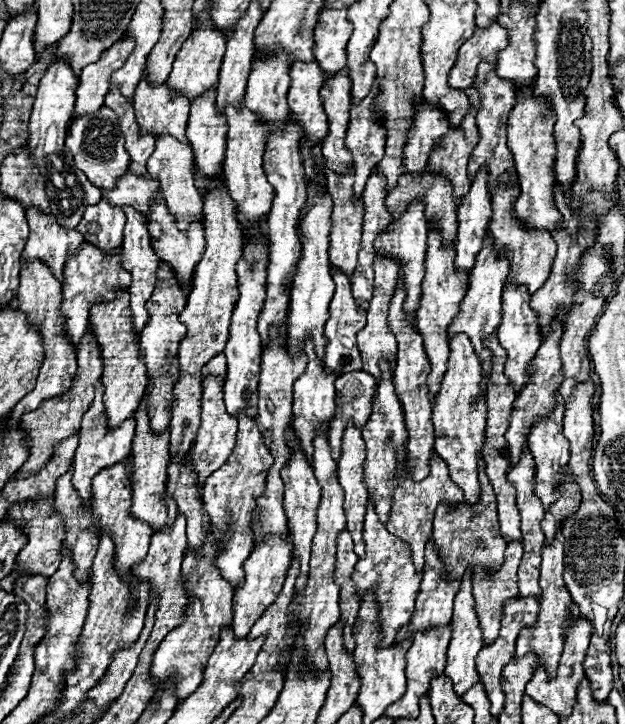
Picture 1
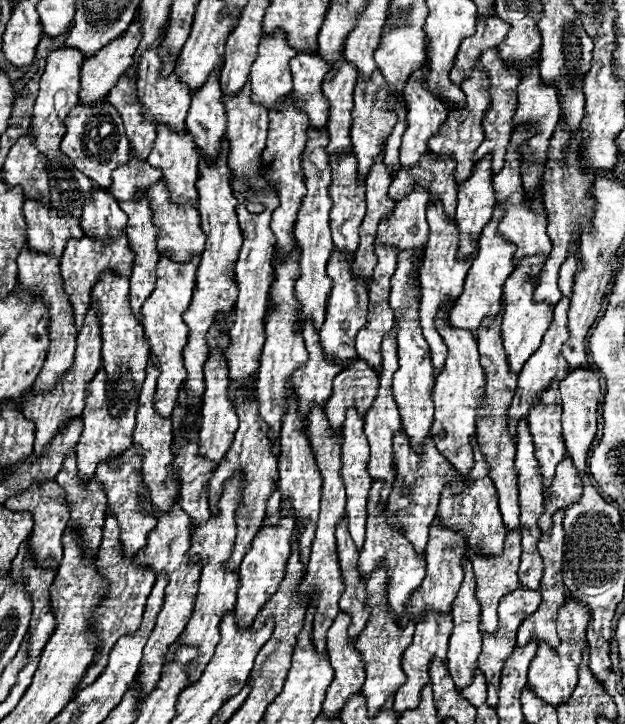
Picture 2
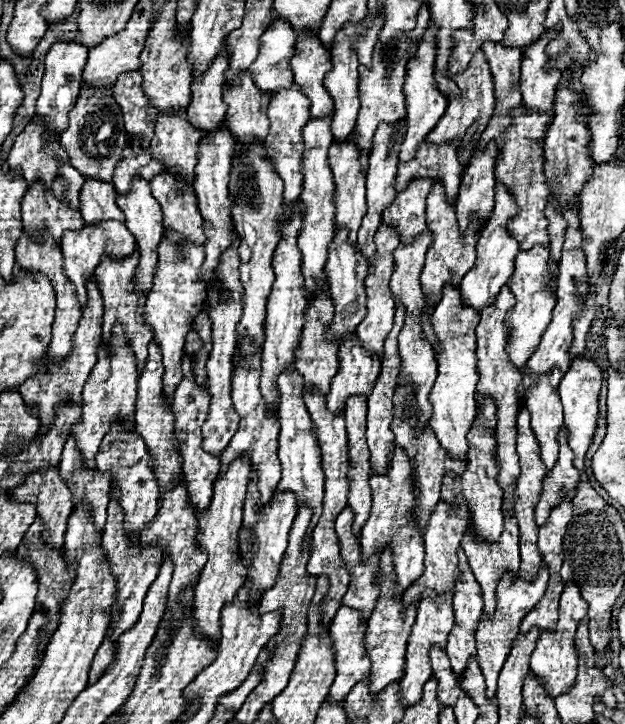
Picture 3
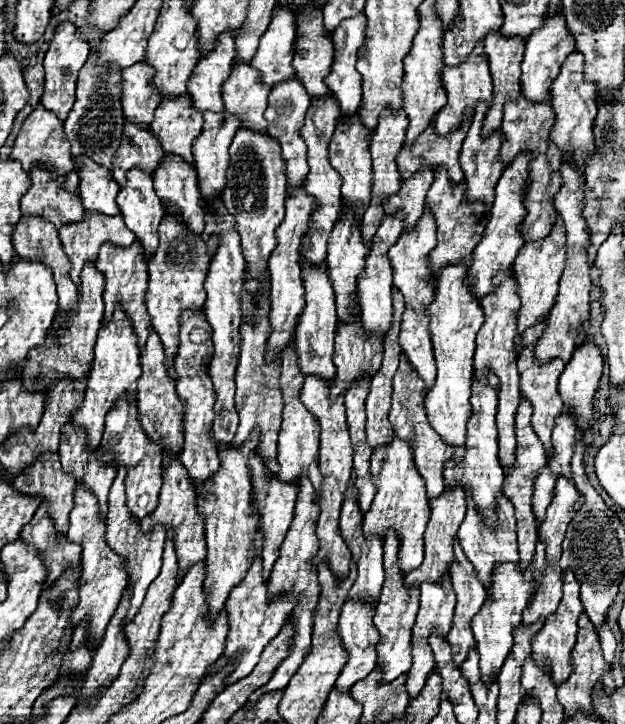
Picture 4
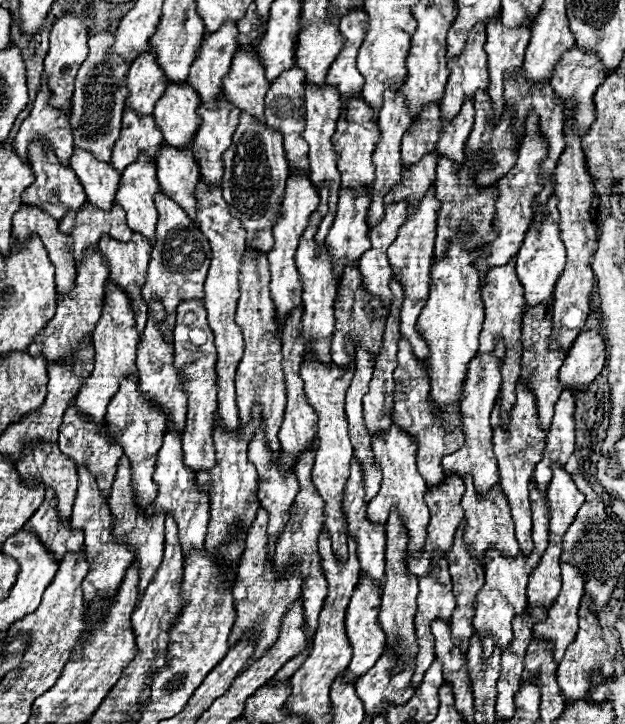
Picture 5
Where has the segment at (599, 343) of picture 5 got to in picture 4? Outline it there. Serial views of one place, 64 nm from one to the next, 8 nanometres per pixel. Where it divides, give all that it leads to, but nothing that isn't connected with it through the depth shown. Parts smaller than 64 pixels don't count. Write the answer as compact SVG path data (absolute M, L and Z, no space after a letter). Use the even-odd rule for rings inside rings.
M586 336L560 374L558 390L564 404L570 404L578 428L588 428L592 418L592 398L602 376L602 366L604 358L600 346Z

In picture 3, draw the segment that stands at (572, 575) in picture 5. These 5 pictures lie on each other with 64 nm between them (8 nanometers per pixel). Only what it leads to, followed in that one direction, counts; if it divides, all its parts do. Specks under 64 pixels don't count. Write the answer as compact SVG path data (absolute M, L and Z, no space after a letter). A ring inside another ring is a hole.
M566 582L564 592L560 596L560 616L556 622L556 630L546 630L540 634L538 642L536 642L536 650L532 652L532 660L530 660L530 670L540 676L540 680L546 684L546 690L552 698L558 696L558 692L566 692L576 678L576 648L574 648L574 636L578 630L580 620L586 616L588 612L588 604L584 604L584 600L580 598L580 590L576 588L576 584Z

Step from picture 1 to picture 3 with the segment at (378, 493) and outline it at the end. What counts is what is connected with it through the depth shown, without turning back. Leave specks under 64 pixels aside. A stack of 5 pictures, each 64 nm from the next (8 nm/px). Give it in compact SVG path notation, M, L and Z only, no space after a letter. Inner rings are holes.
M398 304L396 306L396 318L394 318L394 328L390 330L388 338L384 340L384 358L382 358L382 370L380 376L374 382L372 394L368 396L368 428L366 428L366 440L368 440L368 448L372 452L372 466L376 468L378 474L384 474L388 470L388 462L392 456L392 448L394 448L394 434L390 430L390 422L392 422L392 394L396 388L396 376L400 372L400 354L398 354L398 334L402 330L404 324L404 306Z

